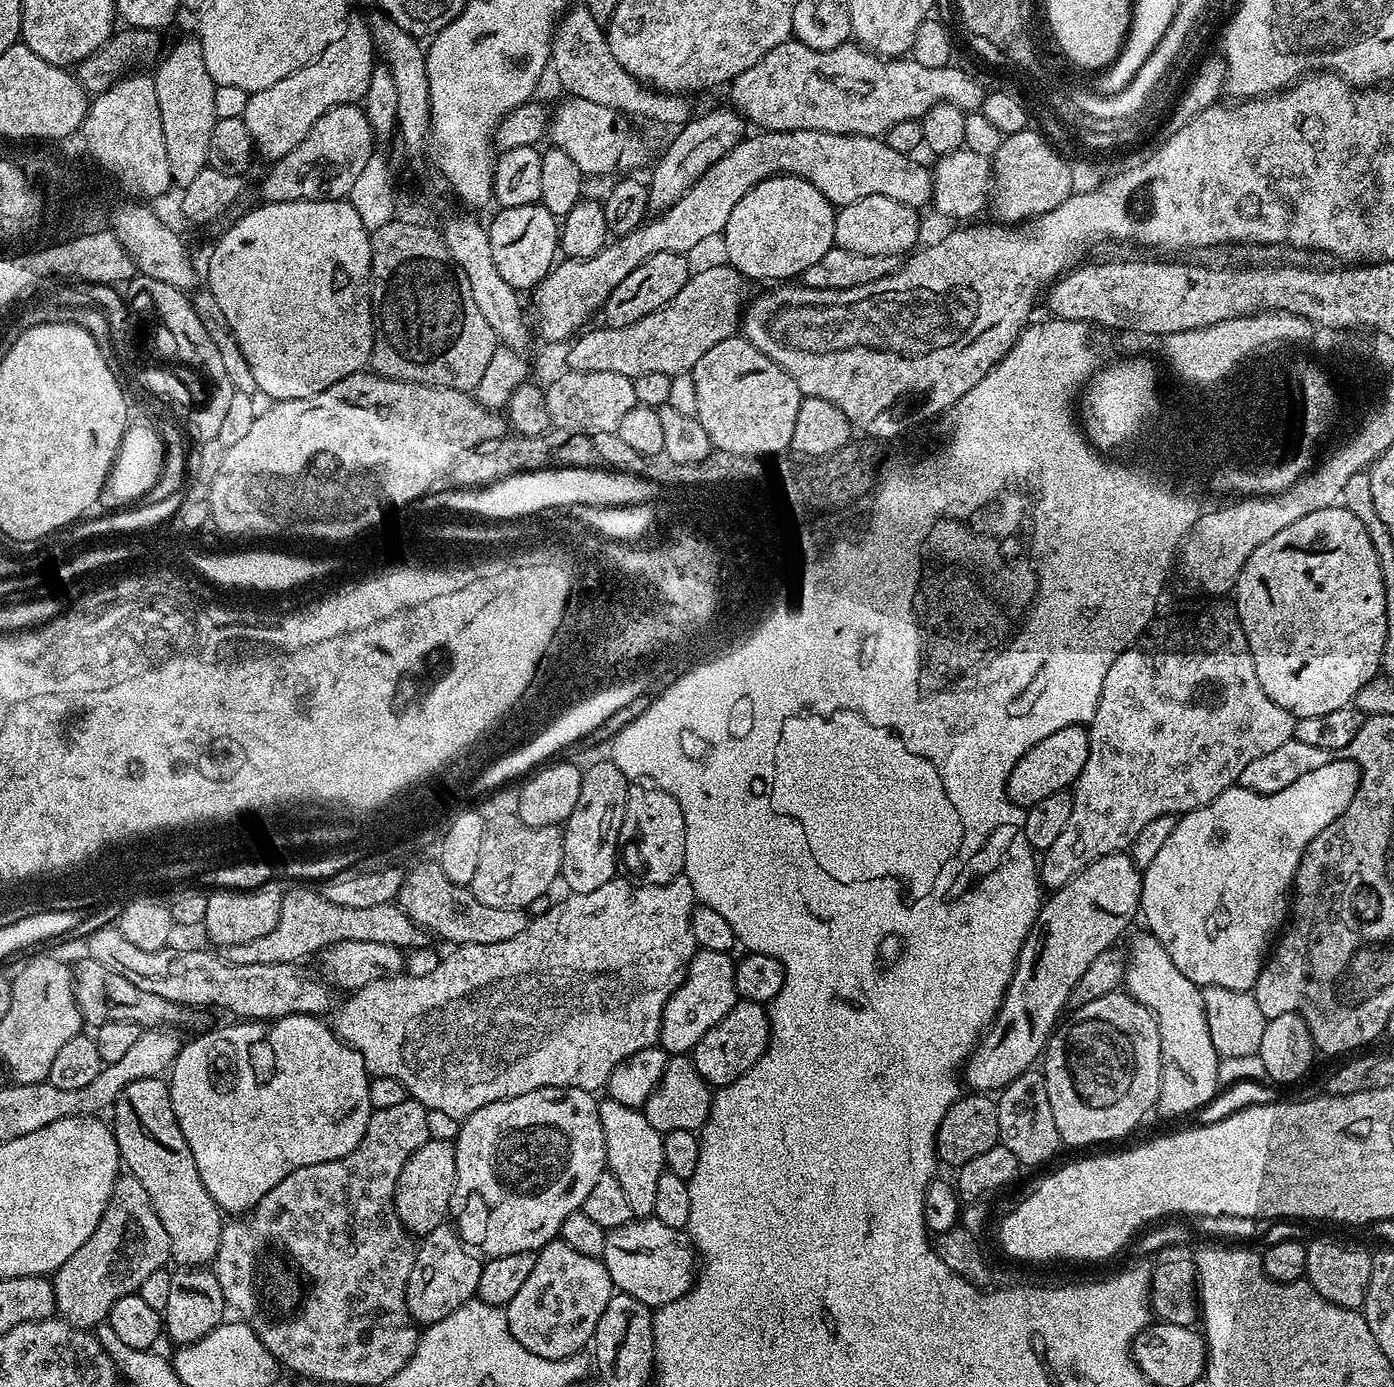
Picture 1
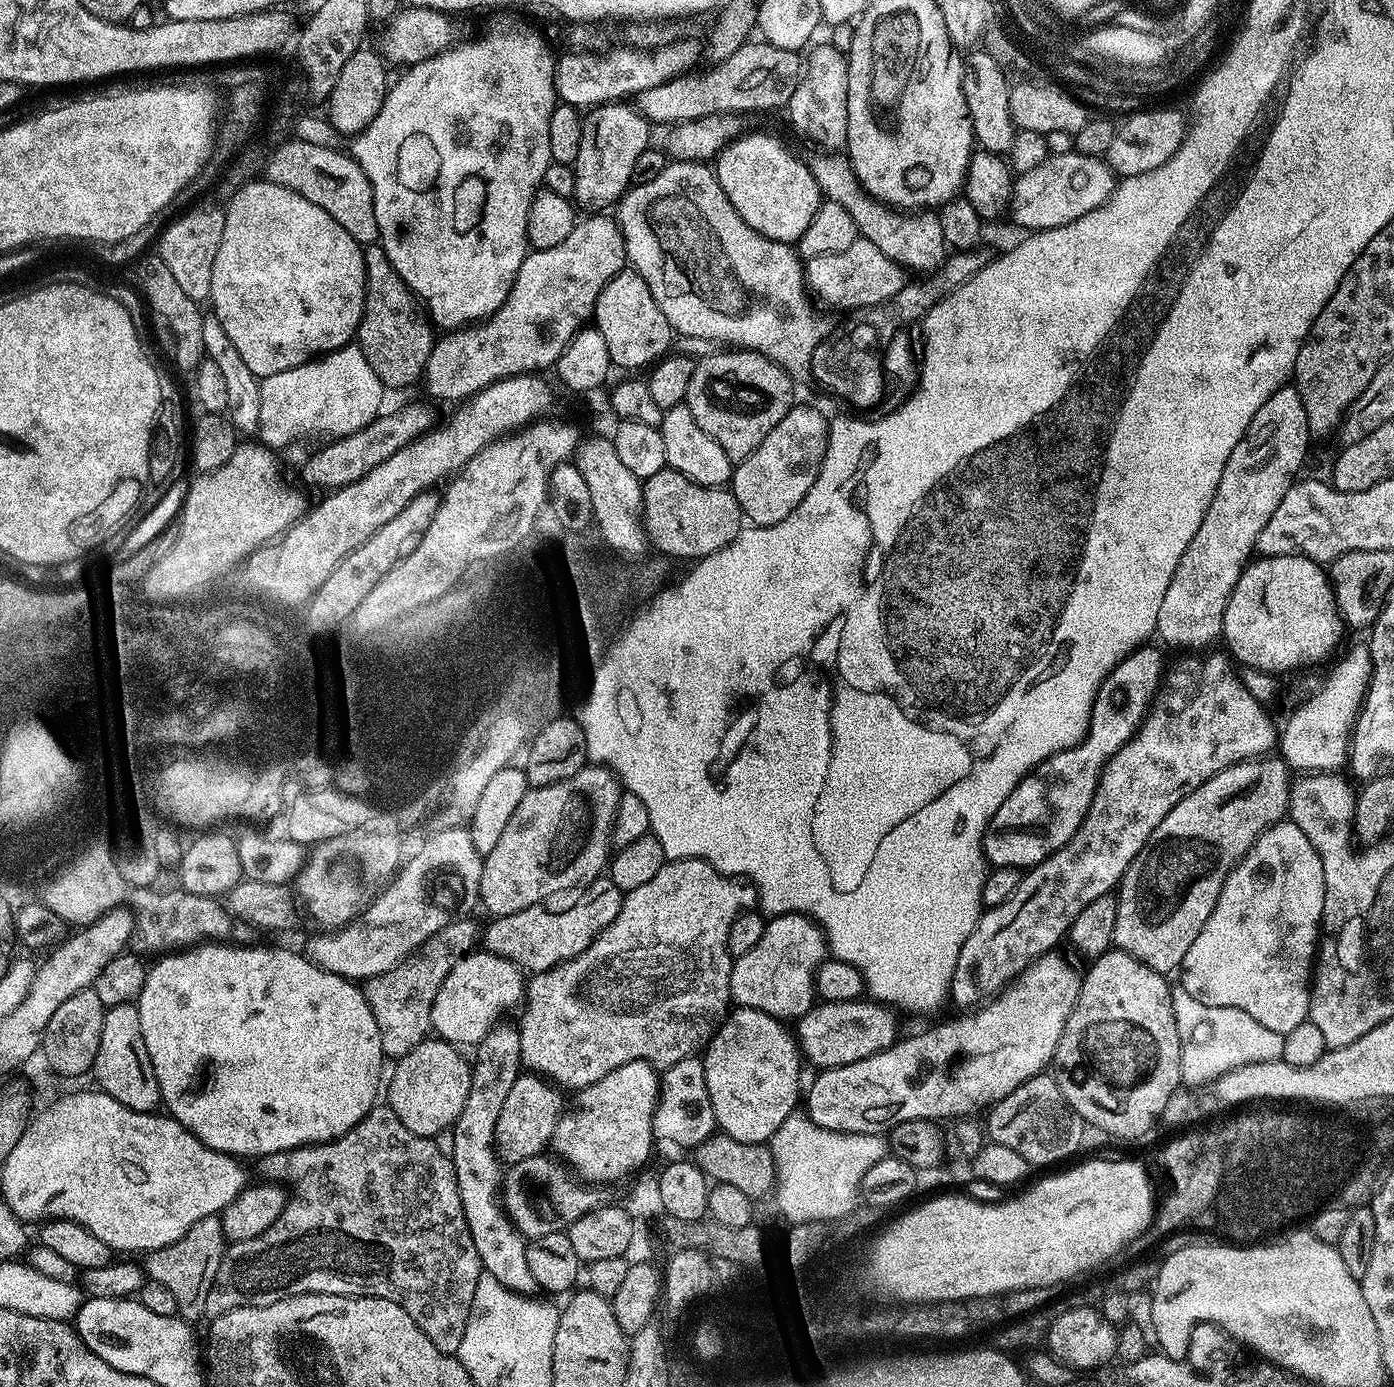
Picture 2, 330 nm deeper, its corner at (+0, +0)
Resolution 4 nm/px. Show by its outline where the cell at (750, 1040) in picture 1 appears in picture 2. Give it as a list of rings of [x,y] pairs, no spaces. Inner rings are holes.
[[[868,998],[850,1002],[820,1002],[794,1024],[794,1037],[803,1059],[817,1064],[817,1069],[837,1068],[870,1054],[878,1054],[883,1048],[896,1043],[896,1020],[885,1005]],[[889,1012],[889,1013],[888,1013]]]

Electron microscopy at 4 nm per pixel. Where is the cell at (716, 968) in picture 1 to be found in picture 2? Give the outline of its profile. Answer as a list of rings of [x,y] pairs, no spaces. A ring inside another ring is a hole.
[[[797,912],[771,917],[762,939],[749,952],[733,959],[729,997],[739,1007],[762,1010],[781,1022],[795,1022],[814,1006],[816,967],[824,959],[826,941],[816,921]]]

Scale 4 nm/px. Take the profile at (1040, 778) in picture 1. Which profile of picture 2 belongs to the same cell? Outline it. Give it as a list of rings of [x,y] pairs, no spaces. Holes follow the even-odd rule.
[[[1145,646],[1131,652],[1118,666],[1114,666],[1111,678],[1104,681],[1104,685],[1096,695],[1096,707],[1094,709],[1094,722],[1088,727],[1088,734],[1083,742],[1073,748],[1063,748],[1061,752],[1055,752],[1050,758],[1046,758],[1028,775],[1014,786],[1010,798],[998,806],[994,818],[988,823],[988,831],[984,834],[984,859],[989,865],[997,868],[1018,868],[1027,870],[1040,864],[1050,854],[1054,854],[1082,826],[1086,818],[1086,810],[1090,810],[1090,802],[1094,798],[1094,790],[1100,781],[1100,771],[1104,763],[1113,756],[1122,745],[1127,742],[1150,707],[1150,701],[1155,697],[1161,683],[1162,675],[1166,670],[1166,660],[1160,657],[1160,652],[1153,646]]]

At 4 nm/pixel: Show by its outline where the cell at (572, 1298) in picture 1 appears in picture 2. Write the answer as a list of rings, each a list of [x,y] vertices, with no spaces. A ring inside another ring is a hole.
[[[497,1022],[475,1045],[476,1060],[474,1056],[470,1094],[466,1094],[466,1106],[462,1106],[462,1114],[458,1114],[456,1123],[451,1127],[454,1132],[451,1157],[454,1178],[458,1182],[458,1198],[462,1198],[462,1214],[466,1214],[466,1226],[474,1238],[474,1250],[478,1250],[481,1269],[498,1278],[498,1282],[511,1292],[532,1298],[537,1295],[538,1289],[534,1274],[530,1274],[530,1266],[526,1266],[525,1237],[513,1227],[498,1203],[502,1164],[497,1160],[494,1149],[502,1102],[506,1102],[506,1094],[510,1094],[514,1082],[522,1075],[519,1036],[515,1023]]]

